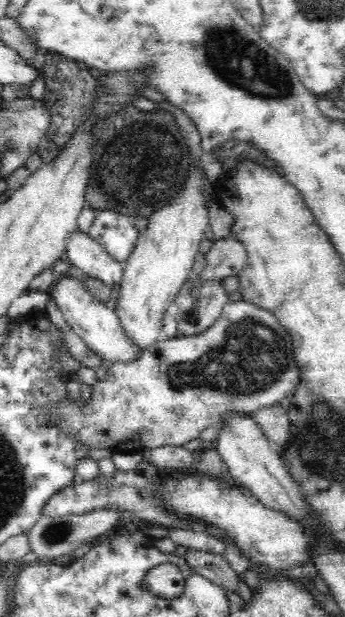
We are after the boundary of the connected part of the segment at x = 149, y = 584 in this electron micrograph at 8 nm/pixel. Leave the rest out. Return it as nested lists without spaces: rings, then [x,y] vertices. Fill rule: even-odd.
[[[171,563],[159,564],[146,574],[146,587],[155,596],[175,597],[183,592],[183,575]]]

